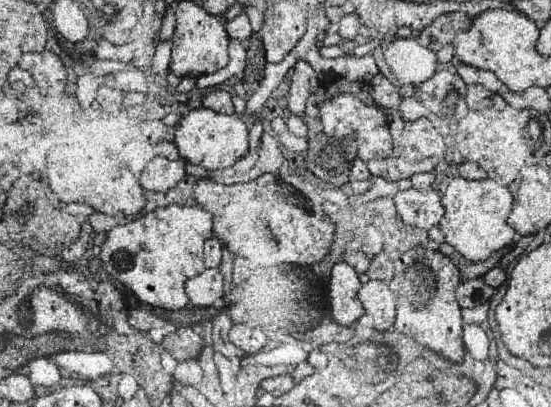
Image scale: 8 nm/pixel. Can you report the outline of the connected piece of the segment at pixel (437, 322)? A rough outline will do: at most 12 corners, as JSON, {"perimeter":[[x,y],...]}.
{"perimeter":[[447,255],[395,259],[395,327],[461,361],[459,275]]}

